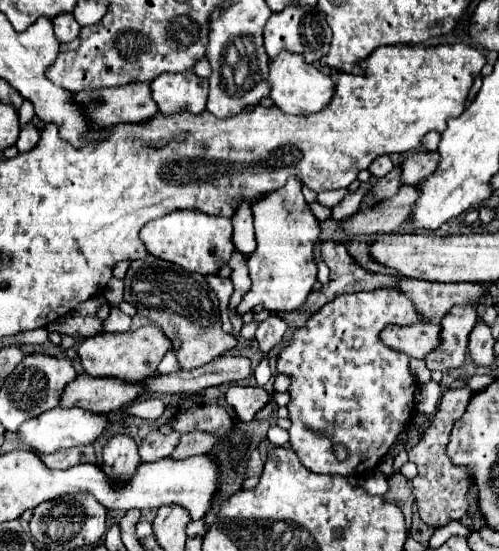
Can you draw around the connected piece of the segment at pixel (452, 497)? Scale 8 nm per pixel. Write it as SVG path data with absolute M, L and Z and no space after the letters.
M468 386L464 388L448 388L444 390L442 402L438 406L438 412L434 414L430 426L426 428L424 436L420 442L410 450L410 460L418 466L418 476L412 480L414 484L414 496L420 508L420 518L428 526L444 526L450 520L460 520L466 510L468 510L468 500L466 500L466 490L472 482L468 470L452 466L450 458L446 456L446 444L448 444L448 434L452 430L454 420L458 420L472 396L472 390Z

